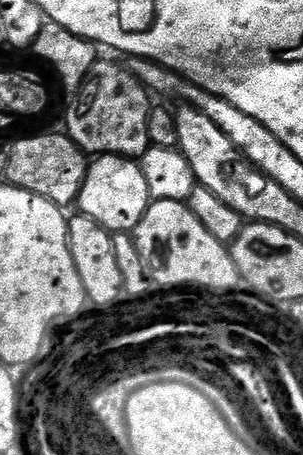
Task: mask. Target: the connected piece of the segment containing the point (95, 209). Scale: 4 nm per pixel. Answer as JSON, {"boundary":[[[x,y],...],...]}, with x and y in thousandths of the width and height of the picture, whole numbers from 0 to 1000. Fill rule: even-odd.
{"boundary":[[[323,341],[294,356],[290,378],[271,398],[257,440],[261,470],[310,477],[373,512],[436,512],[469,486],[492,446],[505,444],[469,371],[446,347],[406,341]]]}

